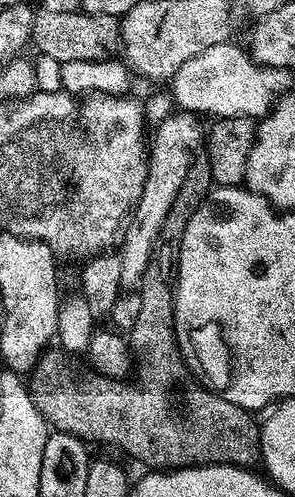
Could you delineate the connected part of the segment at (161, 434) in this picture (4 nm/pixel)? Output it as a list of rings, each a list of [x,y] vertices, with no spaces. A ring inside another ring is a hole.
[[[205,153],[195,155],[188,169],[188,177],[184,177],[184,185],[180,185],[180,193],[176,193],[176,201],[172,201],[172,209],[168,209],[168,217],[164,217],[164,225],[160,225],[160,233],[156,233],[156,245],[152,249],[152,257],[148,257],[148,269],[144,269],[142,282],[136,288],[138,312],[134,315],[134,328],[131,329],[130,335],[128,334],[128,339],[137,362],[140,367],[142,363],[142,371],[146,374],[142,385],[133,387],[132,384],[126,383],[130,381],[111,381],[105,374],[93,373],[94,375],[83,377],[82,388],[78,391],[82,399],[77,399],[74,396],[74,367],[70,364],[72,359],[61,349],[43,351],[36,365],[28,372],[31,400],[54,431],[66,431],[83,441],[95,439],[96,442],[107,443],[110,447],[123,447],[136,462],[143,463],[146,469],[156,471],[179,471],[181,467],[219,465],[249,468],[254,465],[250,463],[259,462],[259,420],[254,420],[246,412],[249,410],[245,406],[235,405],[232,401],[220,397],[201,382],[190,383],[192,372],[186,365],[186,358],[182,355],[174,328],[174,289],[178,281],[180,245],[184,241],[184,229],[188,229],[192,213],[200,209],[200,205],[210,196],[214,186],[212,165],[208,157]]]

